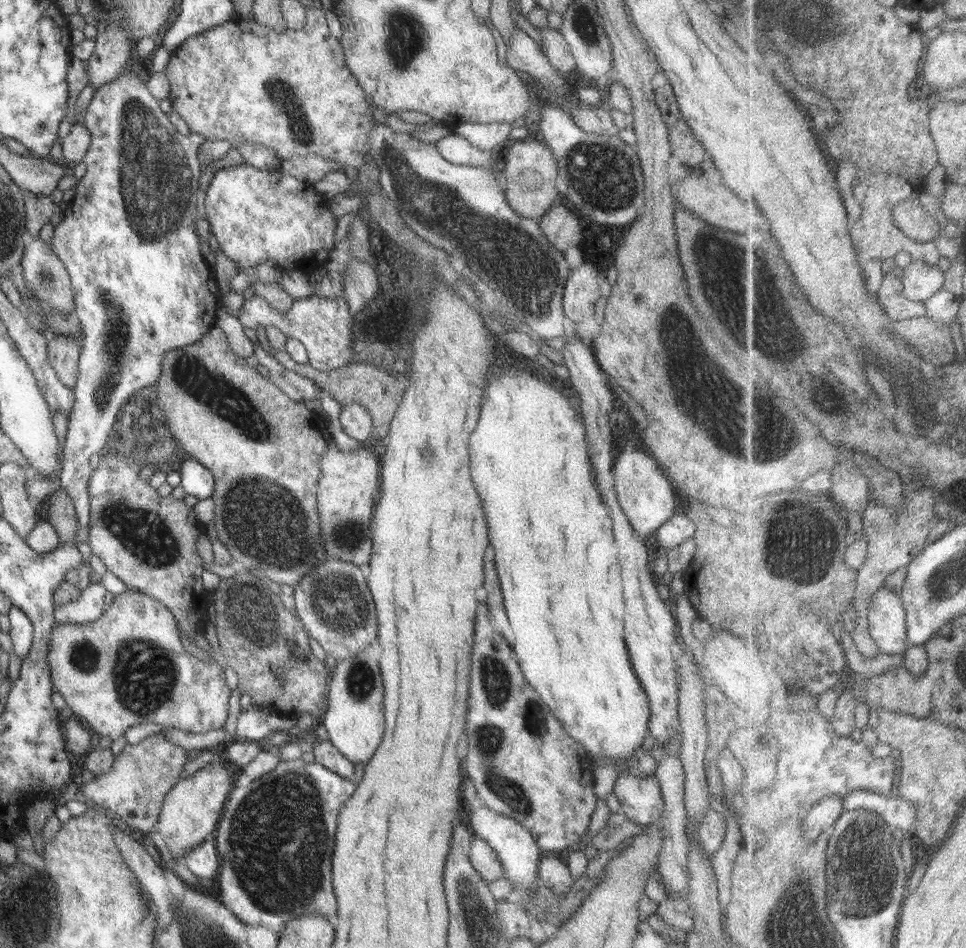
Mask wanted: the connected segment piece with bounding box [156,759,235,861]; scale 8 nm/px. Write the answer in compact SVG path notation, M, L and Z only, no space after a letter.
M222 759L198 769L188 778L180 778L170 789L164 797L156 830L160 832L168 852L173 857L178 857L182 861L183 856L191 848L198 846L208 836L214 834L225 800L234 787L232 774L223 765Z

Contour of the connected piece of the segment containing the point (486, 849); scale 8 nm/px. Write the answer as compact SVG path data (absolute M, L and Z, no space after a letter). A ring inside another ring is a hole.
M479 836L471 840L469 861L487 882L494 882L505 876L502 863L494 849Z

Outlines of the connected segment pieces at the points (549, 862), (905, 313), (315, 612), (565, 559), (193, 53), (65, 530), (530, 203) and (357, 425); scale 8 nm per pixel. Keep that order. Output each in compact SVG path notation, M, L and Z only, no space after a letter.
M543 852L537 868L537 878L543 886L548 886L554 894L566 894L575 882L570 875L567 861L562 854Z
M895 274L884 276L878 292L881 305L891 316L892 321L908 320L928 314L927 303L910 300L905 291L905 281Z
M328 558L293 588L296 612L305 626L305 631L337 661L365 651L370 642L377 638L375 602L367 587L367 580L358 566Z
M504 368L502 375L488 381L483 390L483 401L480 407L478 424L469 439L469 456L472 481L476 493L484 505L486 513L489 544L494 550L496 572L500 579L500 590L507 617L514 636L513 649L518 657L518 664L525 679L535 688L544 703L554 713L554 718L565 728L565 731L575 738L592 755L594 766L602 760L611 760L619 767L649 735L648 720L650 709L644 689L634 674L623 635L623 582L620 574L620 559L618 546L613 533L613 520L609 509L601 499L593 476L590 475L590 449L587 443L585 422L570 404L568 397L556 387L540 369L527 370Z
M318 6L307 8L307 24L304 28L287 29L280 33L258 24L253 19L250 21L236 19L220 24L204 33L187 38L175 51L170 53L169 62L164 72L167 74L170 84L169 99L174 101L172 109L180 114L191 132L203 136L205 140L226 140L226 142L230 142L231 148L237 150L245 142L254 142L261 144L264 148L272 149L280 161L290 160L293 156L317 154L344 167L362 168L367 160L371 160L368 135L371 132L371 124L373 124L372 108L366 100L366 93L344 61L344 49L341 42L330 33L323 8L318 8Z
M58 488L46 501L45 519L56 529L63 545L70 545L76 540L79 520L76 516L70 496Z
M538 135L520 137L508 152L503 153L503 159L502 169L507 178L506 200L520 216L540 219L555 202L562 200L558 161Z
M347 404L340 411L342 430L360 444L366 444L373 435L372 417L370 413L359 404Z

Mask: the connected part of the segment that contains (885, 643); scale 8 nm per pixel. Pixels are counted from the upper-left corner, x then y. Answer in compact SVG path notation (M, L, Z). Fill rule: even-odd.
M892 587L880 588L872 598L870 632L882 653L903 654L910 647L908 613L900 595Z

